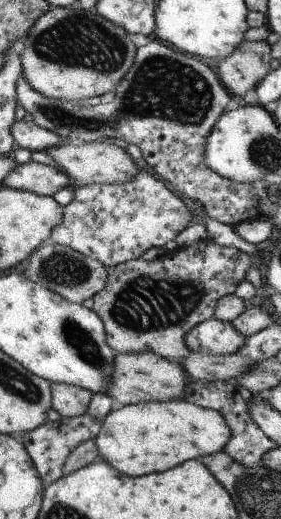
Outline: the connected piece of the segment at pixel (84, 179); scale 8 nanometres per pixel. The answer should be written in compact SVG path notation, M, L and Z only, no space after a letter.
M65 142L45 151L49 153L62 170L71 178L73 185L122 185L131 181L140 171L142 162L134 160L119 144Z

